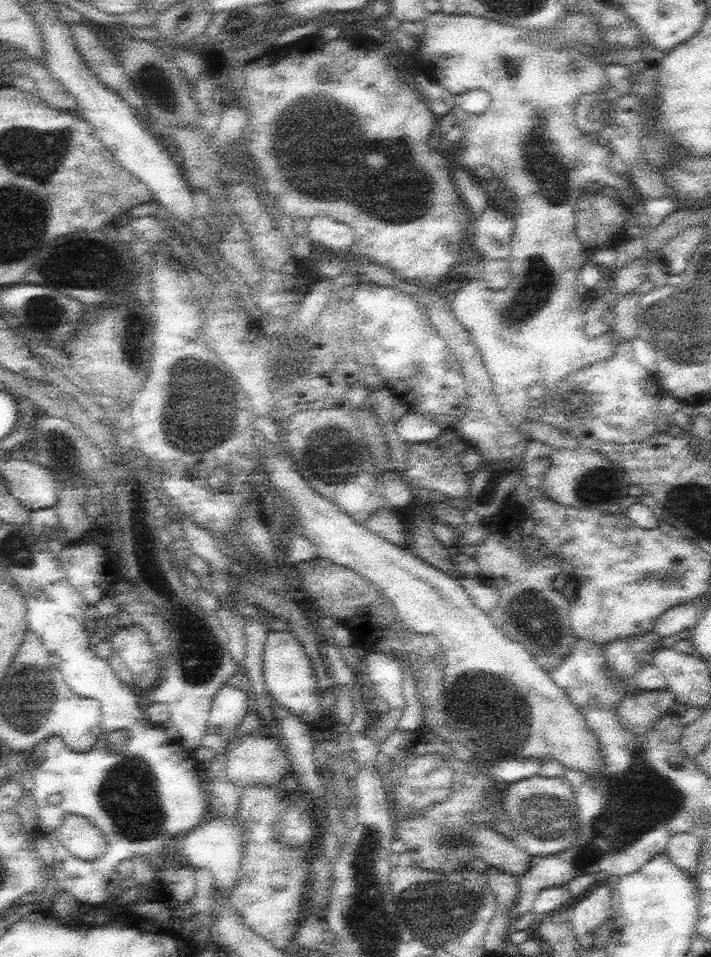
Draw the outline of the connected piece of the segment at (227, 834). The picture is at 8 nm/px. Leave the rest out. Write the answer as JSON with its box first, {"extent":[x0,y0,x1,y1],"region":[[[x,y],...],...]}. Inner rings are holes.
{"extent":[176,818,245,894],"region":[[[208,818],[195,829],[192,829],[184,838],[176,843],[176,856],[183,861],[183,865],[206,869],[211,871],[215,886],[224,894],[232,894],[239,880],[243,852],[245,851],[243,836],[245,832],[236,819],[225,821],[224,819]]]}

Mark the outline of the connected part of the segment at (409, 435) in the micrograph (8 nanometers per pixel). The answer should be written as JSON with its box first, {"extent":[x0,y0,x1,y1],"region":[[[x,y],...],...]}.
{"extent":[396,410,447,444],"region":[[[410,410],[398,419],[396,431],[401,439],[410,444],[434,440],[447,427],[440,421],[434,422],[430,416],[425,417]]]}

